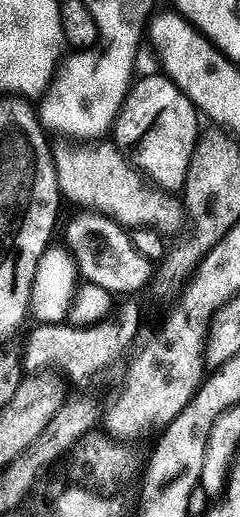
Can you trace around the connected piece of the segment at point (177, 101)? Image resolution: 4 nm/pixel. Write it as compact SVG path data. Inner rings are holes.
M157 75L139 79L131 87L114 122L112 140L149 183L163 192L178 194L185 189L194 149L200 139L200 113L169 76Z

